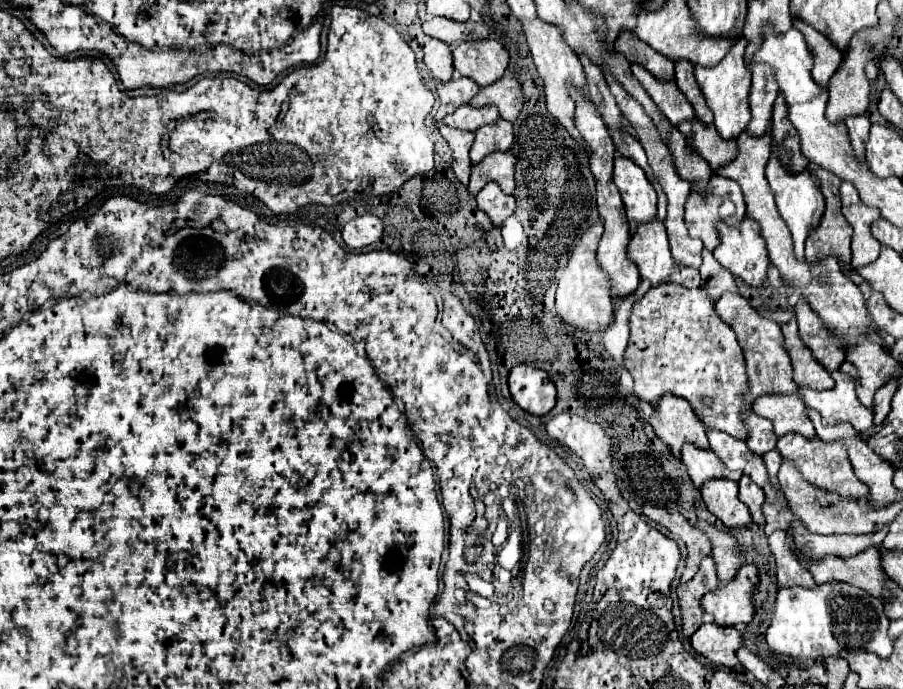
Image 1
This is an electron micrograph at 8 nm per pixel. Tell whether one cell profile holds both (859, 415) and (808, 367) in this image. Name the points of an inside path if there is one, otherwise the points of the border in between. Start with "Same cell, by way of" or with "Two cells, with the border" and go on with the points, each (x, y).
Two cells, with the border (803, 389), (809, 388), (810, 390), (817, 391), (831, 390), (835, 386), (835, 380), (832, 378), (831, 373)

